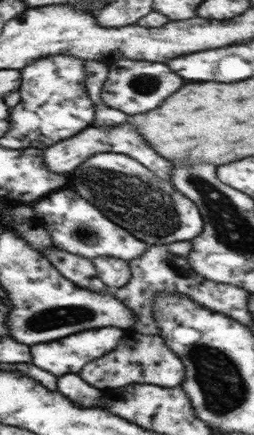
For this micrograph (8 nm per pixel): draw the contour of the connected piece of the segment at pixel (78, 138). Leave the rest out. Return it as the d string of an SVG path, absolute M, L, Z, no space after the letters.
M121 124L121 126L115 126L115 128L107 128L107 126L101 126L101 128L87 128L79 134L75 134L73 138L67 138L63 142L57 142L55 146L47 148L45 154L43 154L43 160L45 160L45 166L51 170L51 172L57 172L57 174L63 174L63 172L71 172L73 168L77 168L81 162L85 162L89 156L93 154L99 154L99 152L119 152L119 154L127 154L131 158L135 158L137 162L141 162L145 168L149 168L151 172L155 172L159 178L170 181L169 174L173 170L173 164L167 162L165 158L157 156L149 144L131 128L131 124Z

